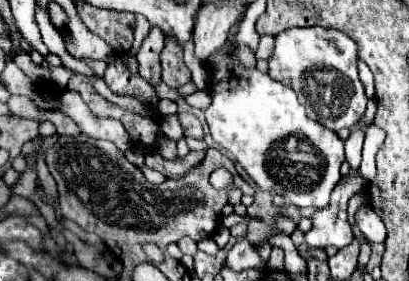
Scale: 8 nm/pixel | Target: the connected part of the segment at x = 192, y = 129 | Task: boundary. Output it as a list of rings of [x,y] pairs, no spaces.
[[[178,113],[178,117],[180,117],[180,123],[182,123],[182,127],[184,127],[184,135],[186,135],[186,137],[204,139],[202,125],[200,125],[200,121],[198,121],[192,113]]]

